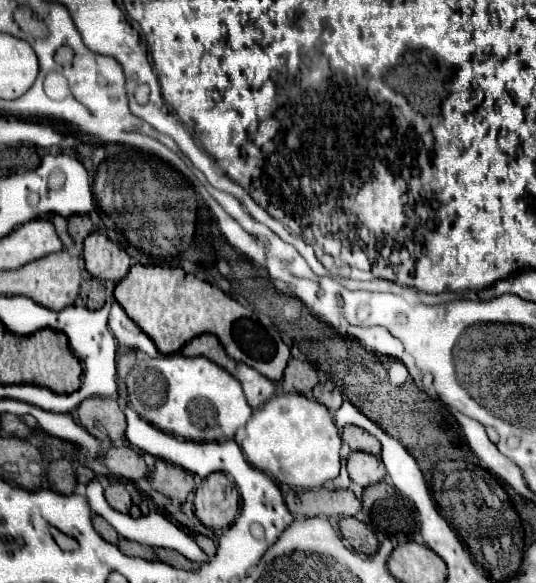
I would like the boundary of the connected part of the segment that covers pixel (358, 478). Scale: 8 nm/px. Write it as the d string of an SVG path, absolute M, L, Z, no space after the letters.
M352 452L348 456L348 474L356 484L360 484L364 488L364 486L370 486L370 484L384 480L386 468L384 468L382 460L374 454Z

